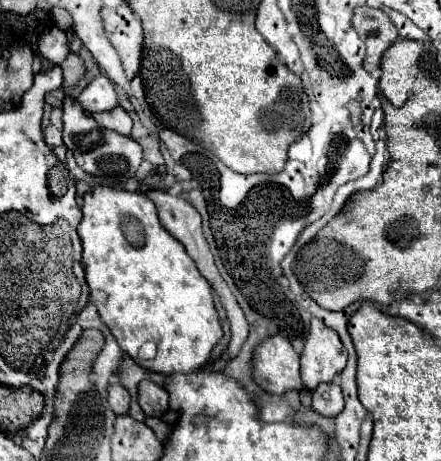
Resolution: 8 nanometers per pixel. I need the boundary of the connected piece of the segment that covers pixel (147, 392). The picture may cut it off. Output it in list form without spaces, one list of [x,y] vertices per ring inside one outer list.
[[[147,378],[139,384],[139,406],[147,416],[161,416],[169,408],[167,400],[169,394],[153,380]]]

